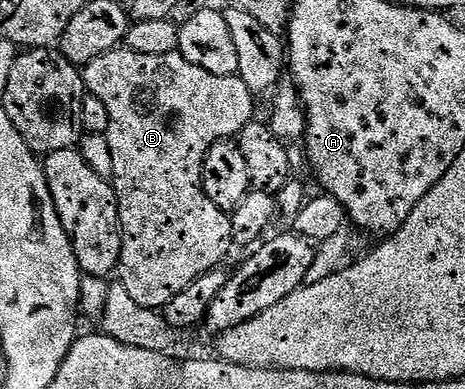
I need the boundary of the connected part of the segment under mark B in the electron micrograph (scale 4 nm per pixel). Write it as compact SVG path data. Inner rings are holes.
M125 47L112 49L110 52L92 59L81 70L82 80L86 82L87 94L93 95L108 107L108 131L105 133L108 139L108 147L112 147L112 184L114 194L118 200L118 223L122 227L122 254L118 260L116 270L117 280L140 303L142 307L149 309L165 310L167 303L176 299L184 287L192 284L197 277L204 275L210 269L223 264L222 256L226 253L226 244L230 245L231 218L202 189L202 164L208 155L208 151L215 143L223 139L237 138L238 132L245 127L247 121L255 116L255 94L242 82L241 77L225 77L224 75L212 75L212 71L204 71L204 67L196 67L196 63L188 63L182 54L175 51L164 55L140 55L136 51Z

